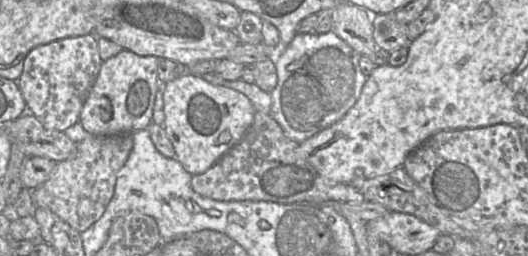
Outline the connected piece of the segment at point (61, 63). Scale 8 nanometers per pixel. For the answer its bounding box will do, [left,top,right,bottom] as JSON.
[17,34,102,132]

